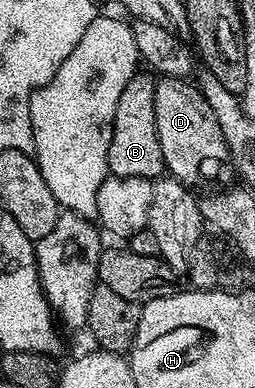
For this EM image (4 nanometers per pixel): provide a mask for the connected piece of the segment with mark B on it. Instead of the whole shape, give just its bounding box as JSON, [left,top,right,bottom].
[108,70,166,181]

